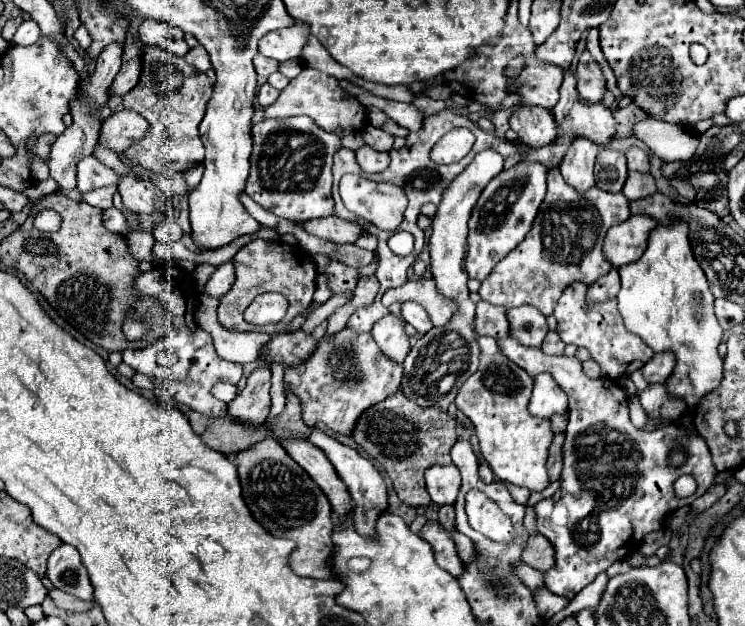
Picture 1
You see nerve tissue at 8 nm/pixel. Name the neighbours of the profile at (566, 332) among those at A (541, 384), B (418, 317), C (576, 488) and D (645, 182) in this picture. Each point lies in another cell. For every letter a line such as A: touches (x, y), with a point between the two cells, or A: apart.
A: apart
B: apart
C: touches (610, 378)
D: apart

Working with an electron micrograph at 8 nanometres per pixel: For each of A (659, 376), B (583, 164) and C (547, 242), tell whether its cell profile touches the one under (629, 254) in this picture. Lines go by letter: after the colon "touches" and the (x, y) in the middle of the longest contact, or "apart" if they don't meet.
A: apart
B: apart
C: touches (605, 237)

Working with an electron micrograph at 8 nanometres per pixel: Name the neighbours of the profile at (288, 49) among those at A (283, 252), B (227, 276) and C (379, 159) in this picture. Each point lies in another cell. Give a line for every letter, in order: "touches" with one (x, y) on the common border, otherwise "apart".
A: apart
B: apart
C: apart

